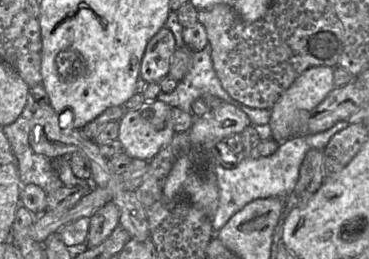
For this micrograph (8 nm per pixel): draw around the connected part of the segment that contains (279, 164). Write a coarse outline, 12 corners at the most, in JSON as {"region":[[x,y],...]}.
{"region":[[350,124],[290,138],[277,151],[213,163],[215,233],[254,200],[285,201],[307,152],[324,150]]}

